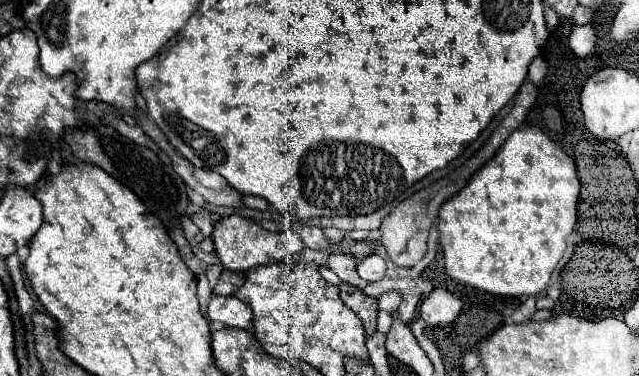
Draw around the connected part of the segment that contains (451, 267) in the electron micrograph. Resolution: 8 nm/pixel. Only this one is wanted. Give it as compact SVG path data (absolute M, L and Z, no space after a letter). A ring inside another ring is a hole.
M539 127L511 133L499 153L471 177L469 185L441 205L437 227L439 243L445 253L445 271L463 285L499 297L521 299L541 293L549 283L551 271L563 257L567 237L577 223L579 187L575 161Z

